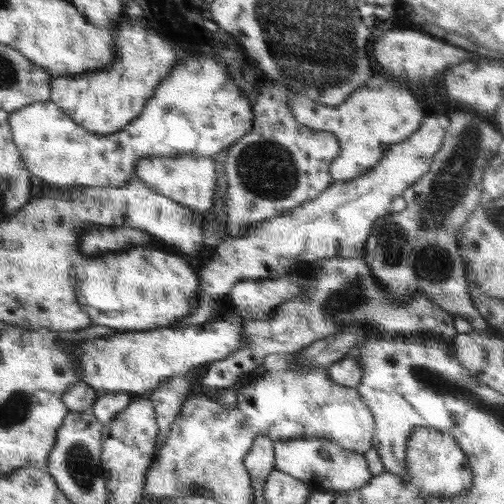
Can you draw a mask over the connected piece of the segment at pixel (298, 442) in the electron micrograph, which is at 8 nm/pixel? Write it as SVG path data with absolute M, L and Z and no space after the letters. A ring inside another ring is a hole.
M318 438L288 439L273 442L275 469L313 485L316 490L360 490L372 480L373 474L360 453L342 449L333 441Z

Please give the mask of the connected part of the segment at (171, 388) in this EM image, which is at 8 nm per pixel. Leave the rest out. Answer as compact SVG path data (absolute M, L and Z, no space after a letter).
M192 372L176 378L168 378L166 382L160 383L158 388L152 390L150 400L154 406L158 437L155 441L155 458L158 449L167 442L172 429L172 422L176 420L180 410L183 408L184 401L189 397L190 379Z

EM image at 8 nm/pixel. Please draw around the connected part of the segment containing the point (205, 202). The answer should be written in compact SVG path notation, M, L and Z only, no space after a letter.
M176 155L142 157L136 163L138 178L152 190L163 194L190 209L194 209L205 216L214 206L214 189L216 188L216 172L214 159L211 156Z

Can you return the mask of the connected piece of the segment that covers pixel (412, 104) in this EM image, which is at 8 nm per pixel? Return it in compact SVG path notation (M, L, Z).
M384 82L378 88L364 88L350 95L338 106L328 106L314 101L310 96L291 94L288 107L294 113L296 121L304 123L314 130L334 133L339 142L339 155L333 158L328 172L332 176L332 183L354 180L374 166L378 160L384 158L384 152L398 142L404 142L414 134L423 122L424 108L418 104L416 96L407 86L394 82Z

